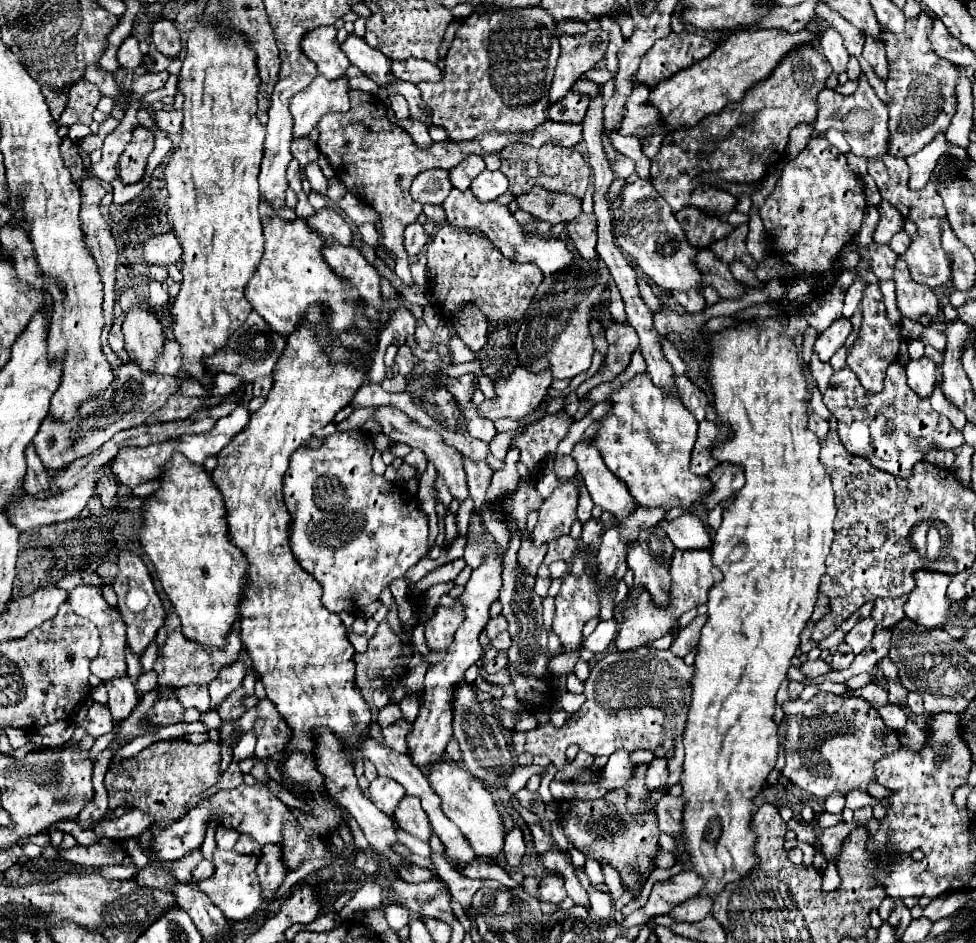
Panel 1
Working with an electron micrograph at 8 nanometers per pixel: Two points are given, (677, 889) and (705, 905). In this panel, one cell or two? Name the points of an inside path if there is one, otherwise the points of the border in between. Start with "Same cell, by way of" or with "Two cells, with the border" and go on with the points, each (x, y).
Two cells, with the border (669, 915), (669, 912), (673, 911), (676, 905), (679, 905), (680, 903), (683, 903), (684, 901), (687, 901), (688, 899), (694, 898), (696, 896)

